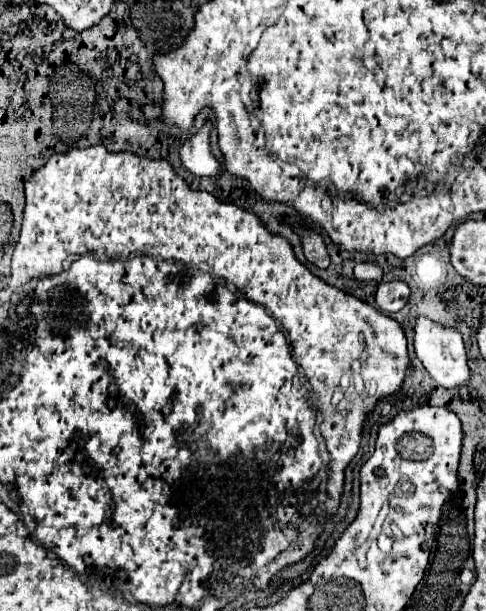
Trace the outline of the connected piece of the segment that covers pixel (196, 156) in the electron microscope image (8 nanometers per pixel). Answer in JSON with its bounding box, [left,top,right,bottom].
[180,120,220,177]

